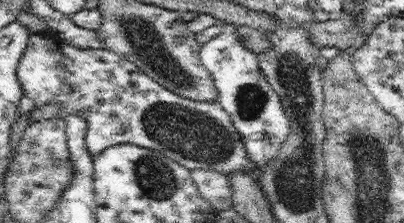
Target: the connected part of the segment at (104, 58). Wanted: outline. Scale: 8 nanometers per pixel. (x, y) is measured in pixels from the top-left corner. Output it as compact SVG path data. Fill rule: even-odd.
M32 34L29 44L20 59L17 79L23 87L23 96L35 102L35 109L41 110L46 104L62 107L59 118L65 120L80 113L87 121L87 149L92 159L103 153L107 147L133 144L150 150L160 151L165 157L194 170L215 170L229 175L235 170L251 170L241 134L237 131L229 115L217 102L195 102L184 99L159 85L145 72L117 52L103 49L79 49L67 43L53 43L51 37Z

